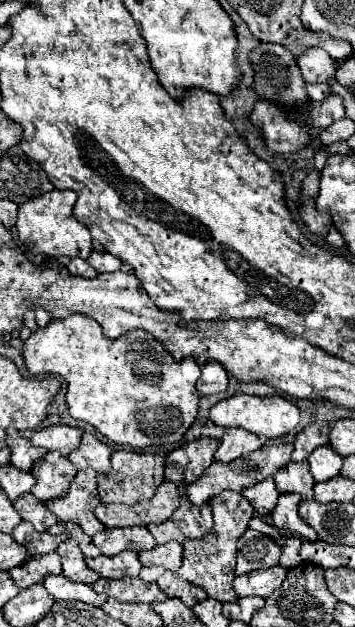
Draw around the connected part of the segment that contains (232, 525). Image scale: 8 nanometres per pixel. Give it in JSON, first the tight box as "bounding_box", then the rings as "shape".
{"bounding_box":[178,490,254,602],"shape":[[[224,490],[218,496],[214,496],[210,500],[210,506],[212,506],[212,514],[214,514],[212,532],[208,532],[208,536],[204,536],[200,540],[186,540],[184,542],[182,568],[178,570],[178,576],[192,582],[192,584],[202,586],[210,598],[230,602],[230,600],[238,598],[232,588],[237,557],[236,540],[248,528],[248,520],[254,516],[254,508],[250,506],[250,502],[242,494],[232,492],[232,490]]]}

